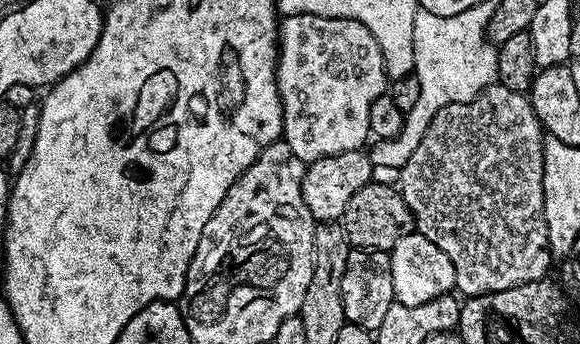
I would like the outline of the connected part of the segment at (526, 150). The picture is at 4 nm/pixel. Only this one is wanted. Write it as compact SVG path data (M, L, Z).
M494 82L489 87L486 87L480 95L476 96L474 100L470 100L467 103L447 105L446 108L440 109L434 117L431 119L431 123L428 125L427 132L424 133L423 139L420 141L420 145L417 146L416 151L412 153L412 157L408 158L407 163L401 168L400 176L402 176L402 183L400 182L400 190L404 201L408 205L408 209L412 209L414 214L414 226L417 234L423 235L428 241L432 241L432 245L436 245L440 249L444 249L444 253L448 253L448 261L452 261L454 266L454 272L456 273L456 281L454 282L455 288L460 292L463 291L463 296L469 297L471 295L487 295L493 291L499 291L500 289L512 289L516 285L524 285L528 281L536 281L537 279L547 278L548 272L546 271L552 264L552 256L550 254L550 242L548 241L548 229L546 228L546 222L544 221L544 149L542 148L544 142L544 130L541 121L537 117L537 113L534 112L533 105L530 103L529 98L523 92L513 91L504 86L503 83Z

